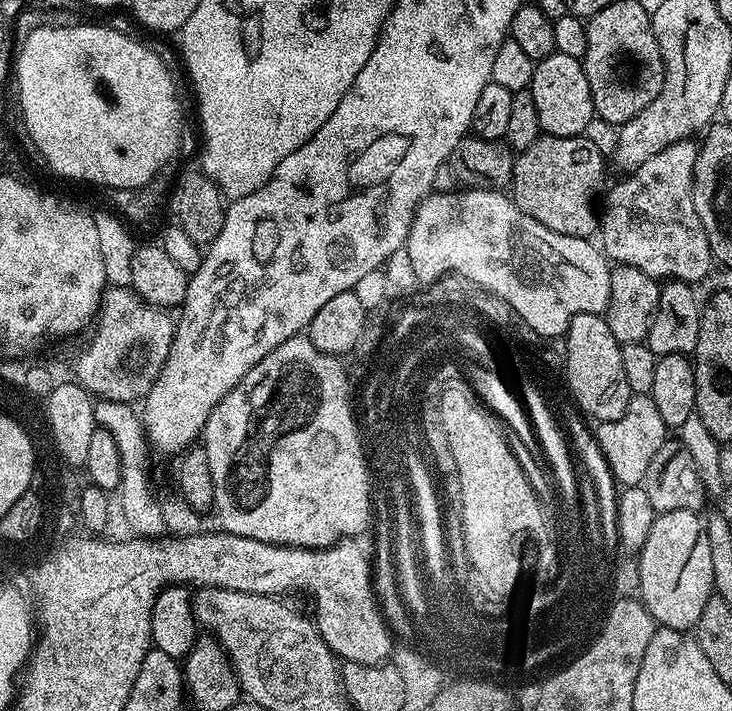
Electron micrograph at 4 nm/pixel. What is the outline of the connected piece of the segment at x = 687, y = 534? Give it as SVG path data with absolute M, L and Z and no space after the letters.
M674 510L657 515L654 526L650 526L650 538L646 538L638 553L640 559L640 593L644 609L654 617L657 625L670 630L688 632L695 629L698 618L702 618L702 609L708 599L714 595L712 579L714 562L710 562L710 538L706 538L704 520L690 510Z

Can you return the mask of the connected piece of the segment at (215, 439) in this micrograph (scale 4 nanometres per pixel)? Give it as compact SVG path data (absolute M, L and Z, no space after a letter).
M307 335L291 336L282 342L282 346L270 350L270 354L254 365L246 378L242 378L242 382L238 382L238 386L234 386L234 390L230 390L230 394L226 394L218 406L214 406L202 429L202 446L206 450L206 458L210 458L210 474L214 474L214 513L220 519L219 527L223 531L267 544L284 544L288 548L328 548L339 540L361 535L359 532L363 530L366 520L368 522L371 519L372 505L371 500L365 496L364 468L361 468L360 451L348 416L344 376L339 368L341 361L339 356L318 350L318 346L314 346Z

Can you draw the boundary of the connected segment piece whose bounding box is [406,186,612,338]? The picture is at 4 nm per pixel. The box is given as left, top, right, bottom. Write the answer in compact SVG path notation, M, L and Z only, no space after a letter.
M464 186L454 192L433 191L421 200L418 210L412 219L410 230L408 231L406 254L410 258L410 266L414 266L414 274L416 275L417 281L424 286L435 283L436 279L438 279L440 275L445 274L448 269L455 269L461 272L463 276L554 276L554 282L552 282L552 288L554 288L554 304L544 304L544 326L548 326L548 338L553 338L563 337L565 333L567 333L570 322L578 314L594 314L595 316L599 316L607 313L608 305L612 303L612 283L610 282L612 268L610 267L610 261L595 243L593 243L594 245L591 244L592 242L591 239L582 236L558 234L554 230L542 226L542 222L530 218L530 214L522 211L520 207L513 202L511 195L505 194L503 191L494 188L469 188Z

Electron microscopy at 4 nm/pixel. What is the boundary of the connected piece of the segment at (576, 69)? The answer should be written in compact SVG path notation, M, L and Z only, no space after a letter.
M551 52L544 60L536 64L530 89L534 106L538 106L538 122L549 136L579 136L594 119L590 82L586 82L584 65L570 58L570 54Z

